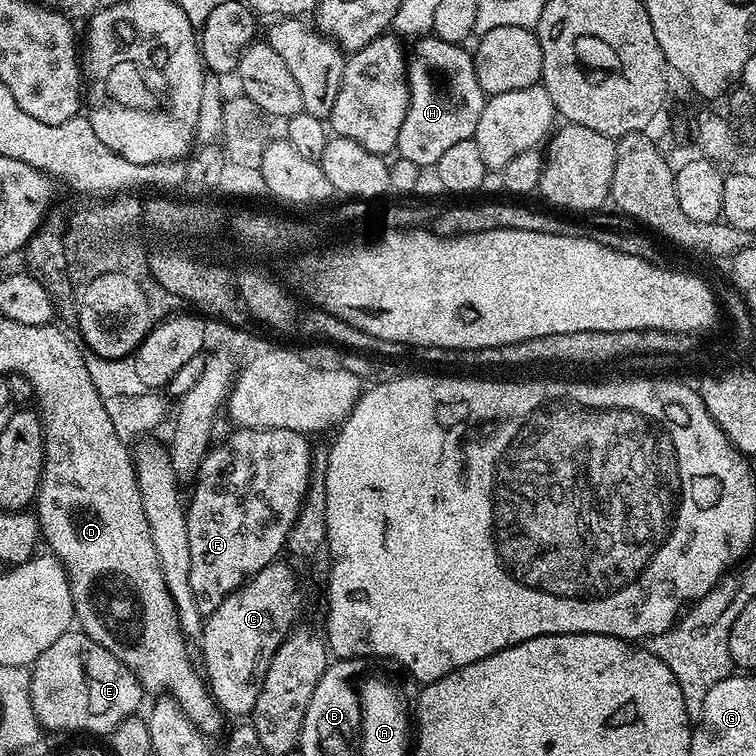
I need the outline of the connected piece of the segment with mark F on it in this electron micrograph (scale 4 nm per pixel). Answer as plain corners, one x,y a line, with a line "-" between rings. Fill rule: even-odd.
237,427
236,432
232,432
220,445
209,447
208,453
204,456
204,461
200,467
200,471
194,481
196,489
192,492
192,505
187,505
188,514
188,537
190,538
190,586
194,590
194,602
198,602
198,610
201,616
207,617
214,610
218,610
218,606
222,606
222,602
234,590
238,590
246,580
249,580
254,574
258,574
258,570
262,570
266,566
277,563
279,552
285,551
288,535
294,526
294,522
300,513
302,502
308,493
308,481
312,474
312,454
314,444
311,444
309,437
302,432
294,430
286,430
285,428
241,428

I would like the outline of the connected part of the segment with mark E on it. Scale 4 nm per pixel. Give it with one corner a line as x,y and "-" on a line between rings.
70,630
46,646
42,654
30,666
30,702
34,706
34,714
38,718
41,729
52,732
97,732
107,737
127,718
141,711
140,703
146,699
146,693
140,680
126,665
106,646
94,642
88,635
79,630

